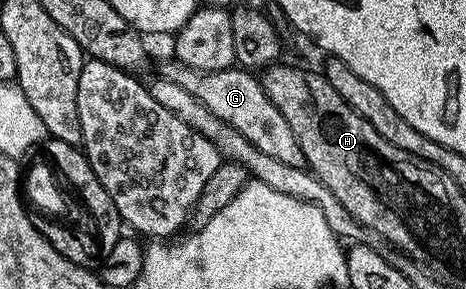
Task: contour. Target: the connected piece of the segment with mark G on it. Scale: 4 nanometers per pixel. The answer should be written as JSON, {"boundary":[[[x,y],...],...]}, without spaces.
{"boundary":[[[170,61],[162,65],[159,75],[160,78],[175,81],[175,85],[187,89],[187,93],[191,93],[191,97],[207,105],[207,109],[211,109],[211,113],[215,113],[219,121],[243,133],[243,137],[247,137],[247,141],[251,141],[255,149],[267,153],[267,157],[275,157],[275,161],[284,161],[286,165],[302,166],[303,158],[299,141],[295,141],[295,133],[291,133],[291,125],[287,125],[287,117],[283,117],[283,113],[275,109],[271,97],[267,97],[263,89],[260,78],[252,70],[234,65],[226,71],[204,72]]]}

